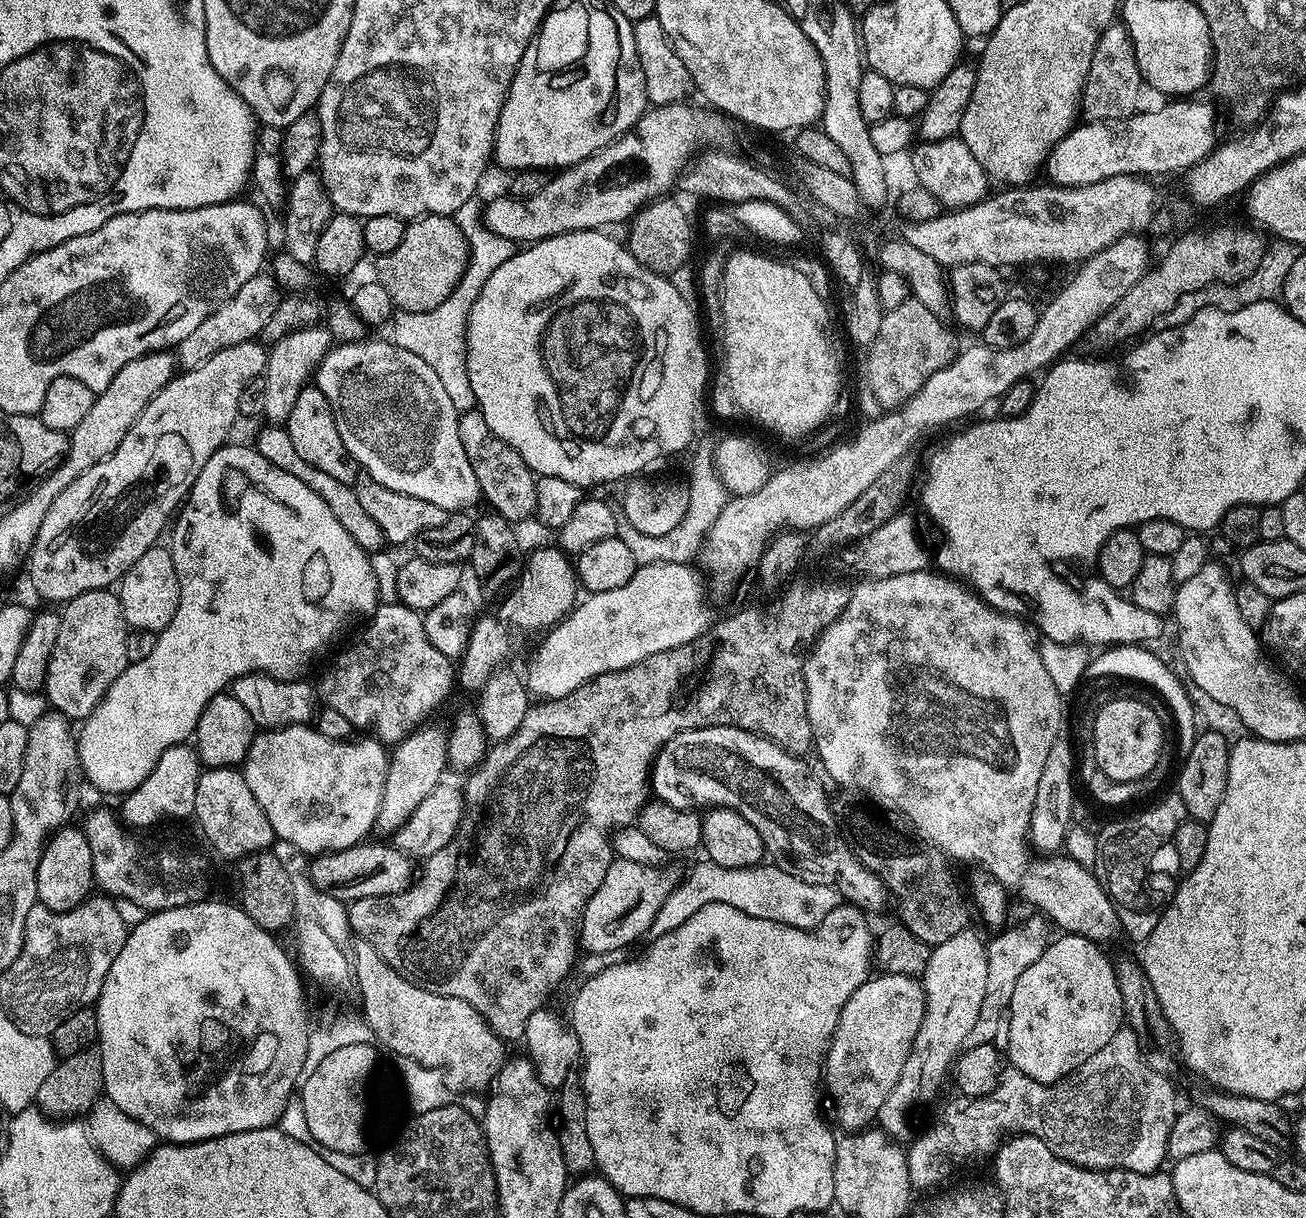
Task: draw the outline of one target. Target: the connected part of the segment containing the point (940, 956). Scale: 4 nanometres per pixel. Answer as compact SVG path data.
M963 928L954 938L946 938L946 942L935 945L922 973L926 999L924 1021L906 1058L906 1066L902 1066L898 1083L890 1090L890 1098L882 1102L878 1117L879 1127L897 1141L913 1139L912 1119L923 1104L930 1103L939 1094L944 1079L947 1076L949 1079L956 1057L965 1047L964 1039L975 1030L980 1011L985 1011L988 946L985 937L980 937L974 928Z

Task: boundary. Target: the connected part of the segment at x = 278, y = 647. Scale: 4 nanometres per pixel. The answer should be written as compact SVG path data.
M229 442L214 454L210 454L210 462L206 462L206 466L202 466L202 474L198 474L194 486L189 490L171 525L170 536L171 532L170 551L174 558L174 570L178 570L178 586L180 587L178 610L174 610L174 618L170 618L170 622L158 633L154 650L142 662L129 664L123 674L116 679L114 686L110 686L110 690L106 690L100 705L89 714L87 720L83 721L81 728L84 729L80 734L78 732L76 753L80 756L80 770L83 779L100 794L133 792L150 774L150 770L154 770L158 758L162 758L162 754L166 750L170 750L176 744L183 744L193 739L200 716L206 710L210 698L225 691L238 677L245 676L247 672L265 672L267 676L272 676L275 680L299 680L305 675L304 671L307 670L312 655L351 616L368 618L378 607L379 590L374 570L371 569L369 553L350 538L350 534L346 532L345 527L338 522L338 519L334 518L333 511L322 497L319 497L301 479L268 462L255 447L247 448L244 444Z

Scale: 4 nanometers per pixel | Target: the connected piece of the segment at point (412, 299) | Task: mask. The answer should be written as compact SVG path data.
M418 216L407 225L402 242L388 254L376 256L374 280L390 294L393 306L402 312L434 310L458 286L468 265L468 243L450 216Z

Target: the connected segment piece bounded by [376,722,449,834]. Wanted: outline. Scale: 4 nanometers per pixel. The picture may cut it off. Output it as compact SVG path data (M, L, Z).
M428 722L391 749L386 790L382 794L382 806L376 819L379 831L394 834L408 821L410 814L414 814L414 810L422 806L422 801L429 796L430 790L434 790L445 779L444 768L446 770L449 767L448 739L447 731L443 732L442 729L435 728L432 722Z

